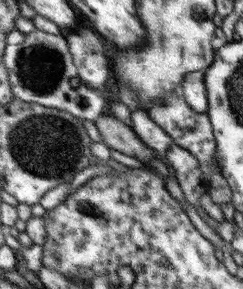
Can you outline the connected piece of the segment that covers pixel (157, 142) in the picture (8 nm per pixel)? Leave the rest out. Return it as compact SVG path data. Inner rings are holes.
M136 109L131 113L132 129L134 133L155 152L161 156L173 145L173 139L166 131L156 125L144 109Z

